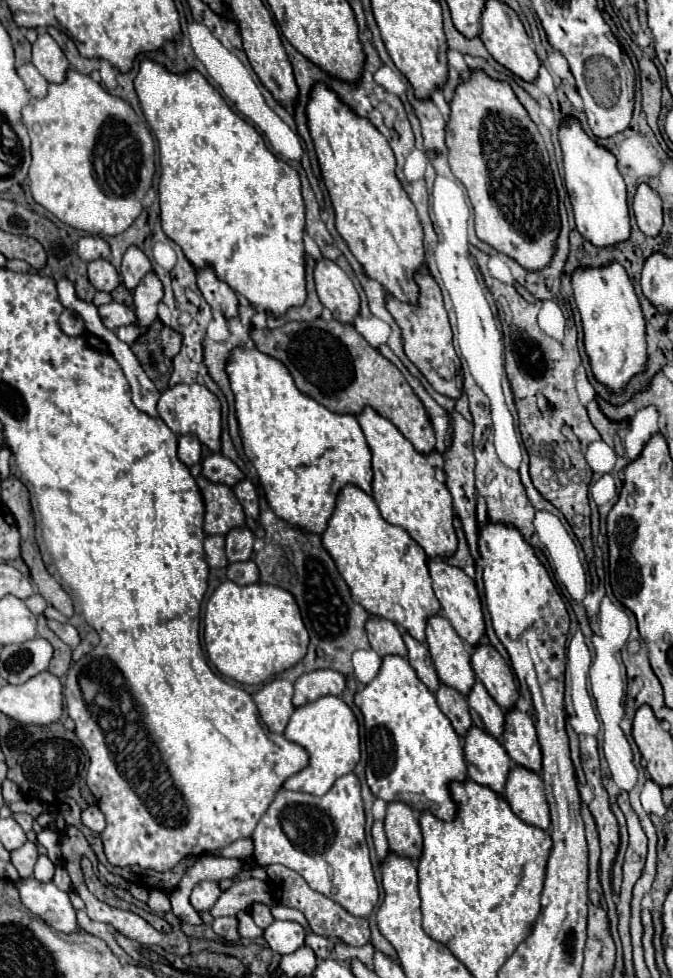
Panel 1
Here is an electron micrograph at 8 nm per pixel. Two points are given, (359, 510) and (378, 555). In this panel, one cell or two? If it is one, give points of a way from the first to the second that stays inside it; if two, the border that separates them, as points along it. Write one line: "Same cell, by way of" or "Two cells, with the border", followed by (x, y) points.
Same cell, by way of (374, 517)

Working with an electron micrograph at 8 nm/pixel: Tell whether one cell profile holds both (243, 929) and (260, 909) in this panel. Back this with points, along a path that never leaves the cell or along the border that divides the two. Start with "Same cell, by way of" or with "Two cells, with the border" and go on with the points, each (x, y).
Two cells, with the border (249, 910), (249, 914), (252, 916), (254, 923), (256, 923), (258, 927), (261, 927), (264, 930)

